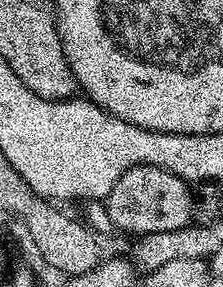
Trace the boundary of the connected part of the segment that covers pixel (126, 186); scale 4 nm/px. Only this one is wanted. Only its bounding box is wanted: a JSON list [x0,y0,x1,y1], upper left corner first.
[104,165,192,235]

